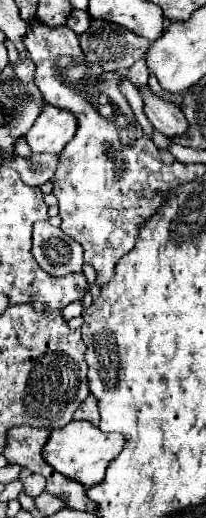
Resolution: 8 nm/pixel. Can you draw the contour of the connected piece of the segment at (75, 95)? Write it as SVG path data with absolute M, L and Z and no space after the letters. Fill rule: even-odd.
M33 24L23 38L23 44L29 52L29 58L35 64L35 84L39 86L43 100L47 104L67 108L77 114L79 128L73 136L73 140L67 144L67 148L61 152L61 160L57 166L57 172L53 176L53 194L59 200L59 216L61 216L61 228L67 236L75 238L85 248L85 262L91 264L97 272L97 286L107 284L107 280L113 280L115 264L121 256L125 256L137 240L137 224L147 220L155 210L163 204L161 196L155 196L157 192L171 192L179 184L179 178L183 178L187 166L177 162L167 150L159 150L149 136L143 134L141 126L135 120L135 114L131 106L127 104L125 96L119 92L119 78L117 72L103 72L99 64L91 64L85 60L83 50L79 46L79 38L67 28L47 28L43 24ZM107 102L113 108L111 116L103 116L99 112L99 106Z

